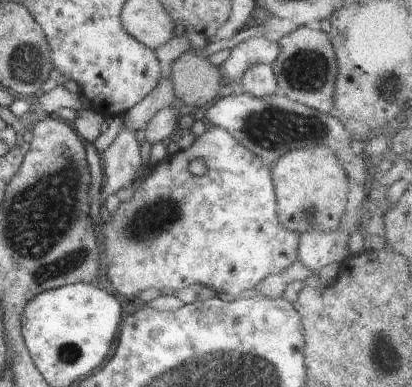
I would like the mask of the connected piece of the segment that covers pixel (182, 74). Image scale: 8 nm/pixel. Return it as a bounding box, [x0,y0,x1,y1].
[170,50,223,108]

